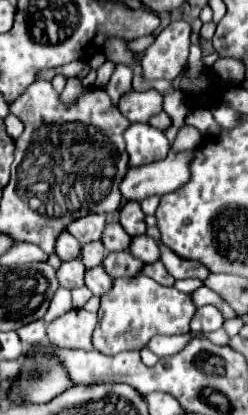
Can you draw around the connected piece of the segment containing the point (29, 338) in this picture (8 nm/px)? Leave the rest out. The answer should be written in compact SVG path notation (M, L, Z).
M34 320L22 328L18 328L18 336L20 340L30 346L30 344L38 344L46 340L46 322L44 320Z

